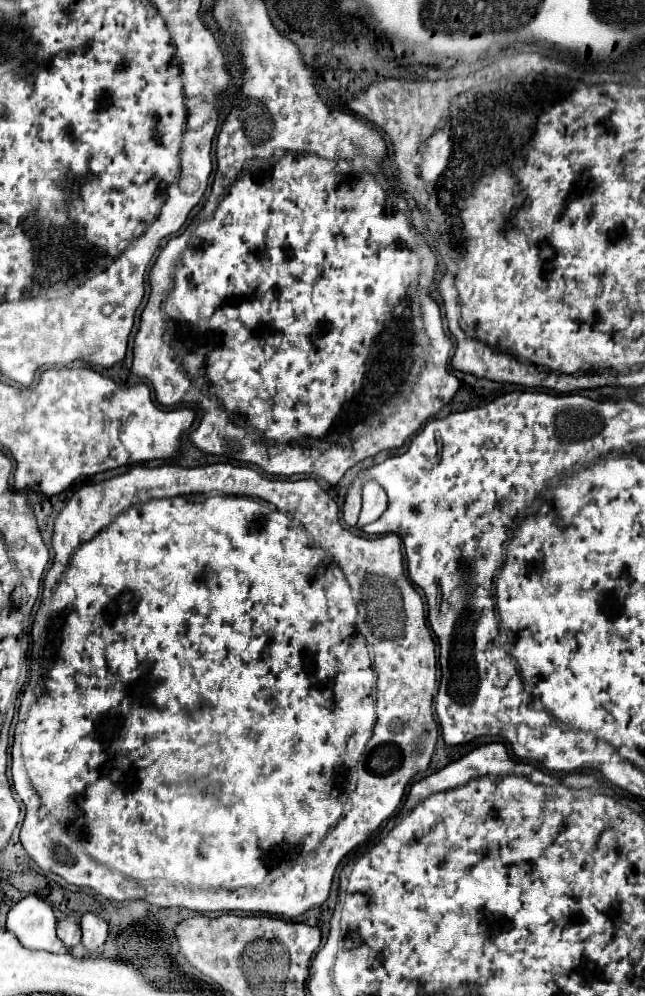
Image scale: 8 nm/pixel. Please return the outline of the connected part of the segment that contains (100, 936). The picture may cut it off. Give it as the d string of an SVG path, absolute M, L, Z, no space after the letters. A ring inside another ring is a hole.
M86 913L80 917L80 929L82 929L82 945L88 955L96 953L108 937L108 923L96 917L94 913Z

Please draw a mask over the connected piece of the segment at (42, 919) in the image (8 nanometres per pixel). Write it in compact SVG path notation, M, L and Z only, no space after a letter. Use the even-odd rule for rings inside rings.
M26 895L8 911L6 929L28 949L50 953L66 951L64 943L56 937L56 917L52 907L36 895Z

